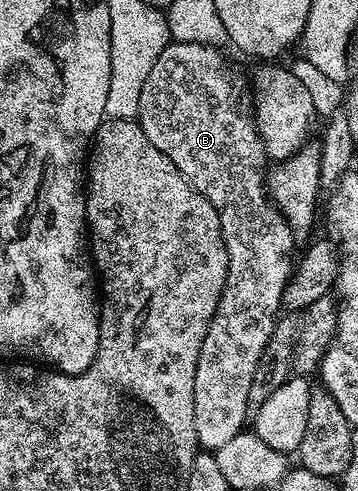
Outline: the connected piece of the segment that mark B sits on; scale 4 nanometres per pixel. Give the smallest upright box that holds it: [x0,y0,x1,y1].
[136,41,296,452]

